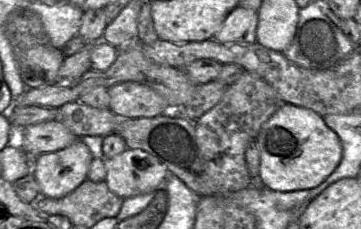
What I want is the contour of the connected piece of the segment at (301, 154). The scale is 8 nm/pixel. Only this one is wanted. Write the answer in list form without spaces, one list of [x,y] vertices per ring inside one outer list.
[[[284,104],[261,127],[256,138],[260,173],[255,183],[273,191],[290,192],[320,185],[338,167],[343,155],[339,136],[316,112]]]

